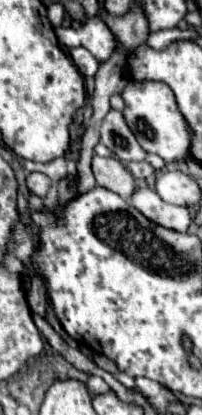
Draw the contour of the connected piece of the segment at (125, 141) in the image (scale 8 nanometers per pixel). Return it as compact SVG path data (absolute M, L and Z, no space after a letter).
M110 110L100 126L100 140L114 152L114 156L122 162L132 162L132 160L146 160L150 162L156 170L166 168L168 162L164 162L160 156L156 154L148 154L140 148L140 144L136 142L132 130L128 128L128 124L124 122L122 112L118 110Z

